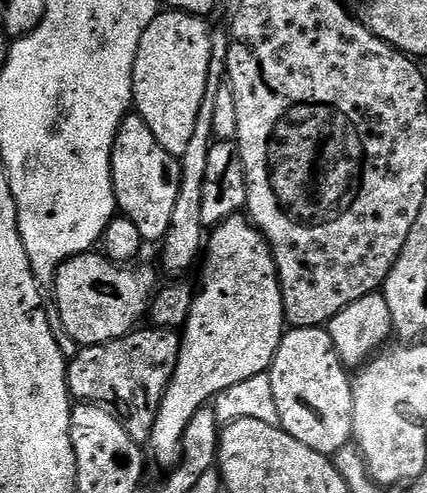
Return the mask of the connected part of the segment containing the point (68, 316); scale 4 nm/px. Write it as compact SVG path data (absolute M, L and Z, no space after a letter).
M90 252L88 254L80 254L74 258L68 258L67 261L62 266L60 266L59 269L57 269L57 278L53 282L51 293L53 293L54 300L57 301L57 314L55 310L56 321L59 323L59 326L59 321L61 321L62 328L65 329L75 341L77 341L76 345L78 347L107 344L108 342L113 342L116 340L116 338L122 338L124 334L132 334L135 327L138 325L138 323L140 323L137 321L139 321L140 318L144 319L146 317L147 307L151 301L150 291L145 291L144 284L141 283L131 271L129 271L129 268L126 268L124 265L112 262L111 259L105 257L104 253L101 252Z

